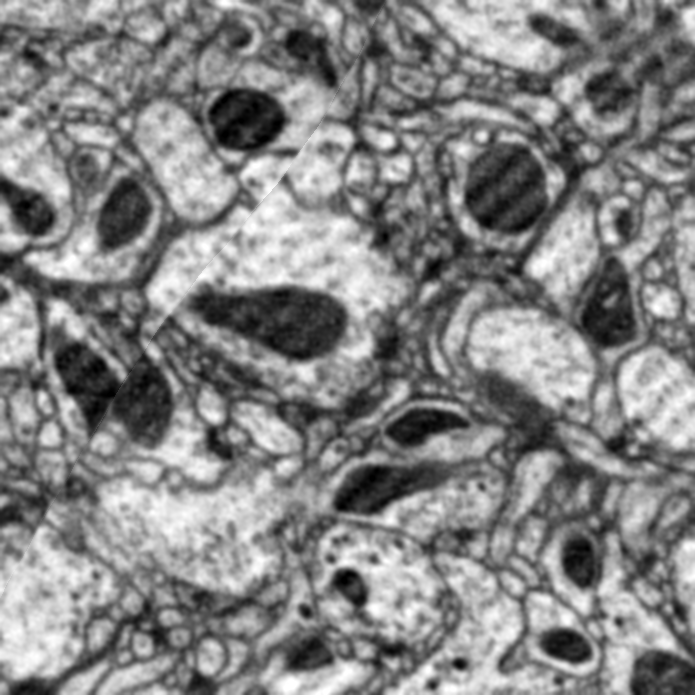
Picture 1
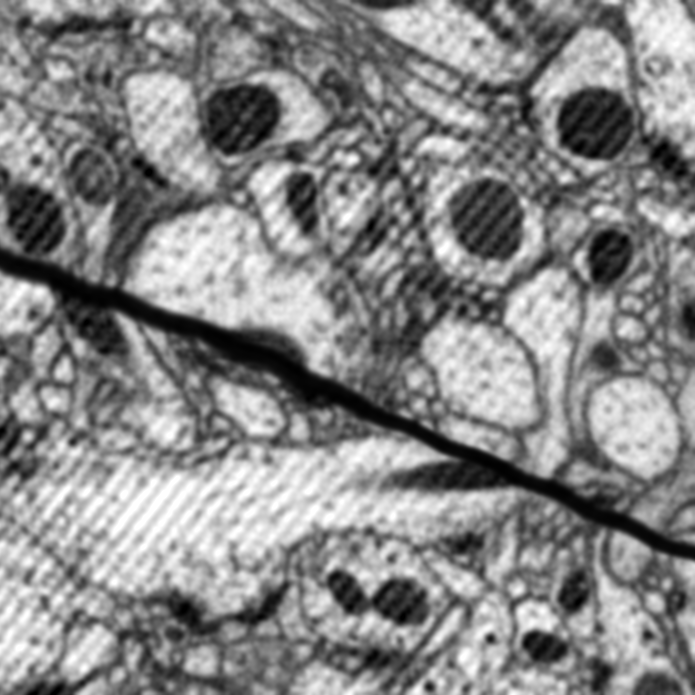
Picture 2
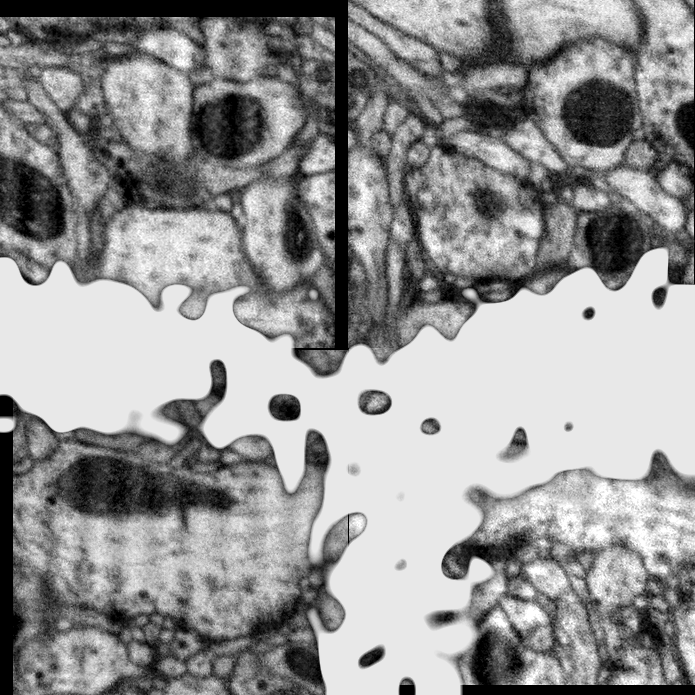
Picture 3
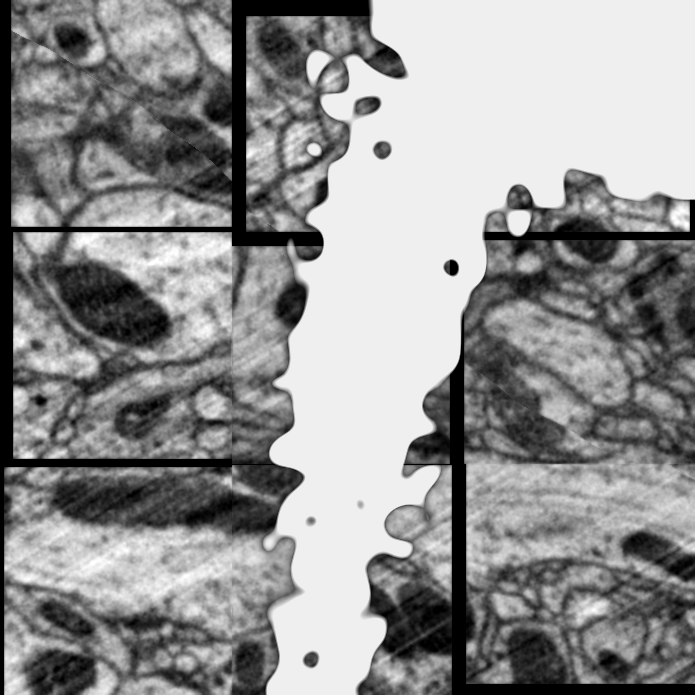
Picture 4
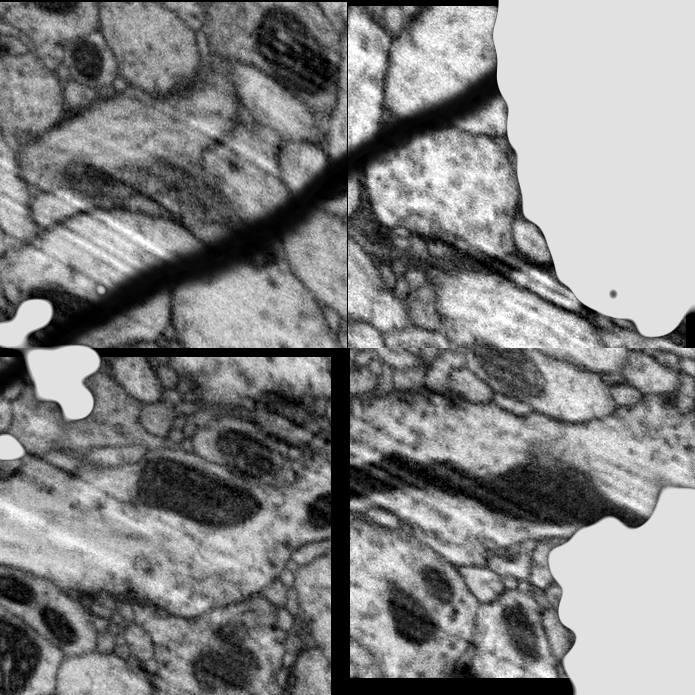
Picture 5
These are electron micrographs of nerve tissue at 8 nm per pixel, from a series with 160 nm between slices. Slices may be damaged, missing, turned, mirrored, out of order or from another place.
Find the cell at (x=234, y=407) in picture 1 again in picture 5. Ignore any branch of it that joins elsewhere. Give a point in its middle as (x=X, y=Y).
(x=134, y=374)

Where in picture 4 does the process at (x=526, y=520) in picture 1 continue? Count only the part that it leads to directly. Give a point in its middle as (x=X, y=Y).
(x=581, y=607)

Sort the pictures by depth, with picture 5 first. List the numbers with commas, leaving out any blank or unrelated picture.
5, 4, 3, 2, 1

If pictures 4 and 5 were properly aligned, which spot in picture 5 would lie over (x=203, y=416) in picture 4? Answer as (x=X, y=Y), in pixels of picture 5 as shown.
(x=147, y=399)

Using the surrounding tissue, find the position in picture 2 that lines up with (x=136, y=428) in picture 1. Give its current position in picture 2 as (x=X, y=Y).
(x=133, y=426)

